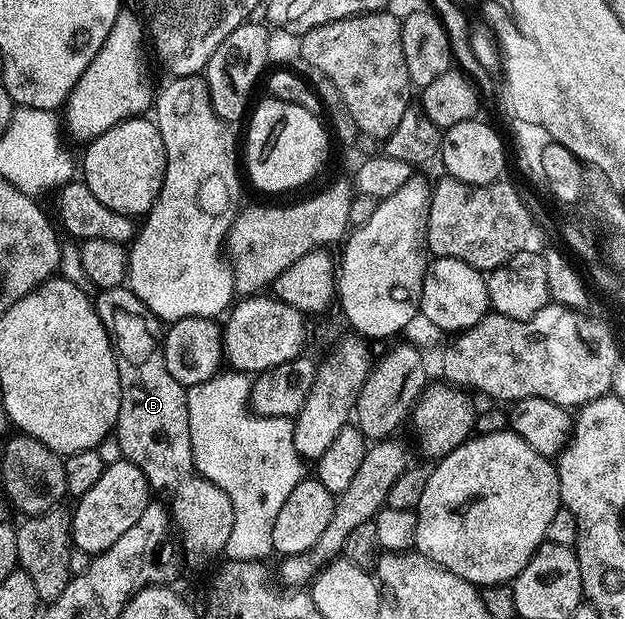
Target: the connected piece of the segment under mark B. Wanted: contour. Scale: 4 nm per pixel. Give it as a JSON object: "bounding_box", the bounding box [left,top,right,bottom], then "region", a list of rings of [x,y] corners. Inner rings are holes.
{"bounding_box":[93,286,234,556],"region":[[[129,286],[113,287],[107,291],[98,291],[96,298],[93,300],[94,308],[98,311],[100,321],[104,325],[104,329],[108,333],[111,345],[114,346],[114,360],[116,361],[116,369],[120,377],[120,414],[118,414],[118,426],[116,428],[116,438],[118,440],[118,449],[121,458],[127,459],[132,465],[136,465],[136,469],[140,469],[140,473],[144,473],[144,477],[150,483],[151,488],[155,492],[158,491],[174,491],[174,507],[172,506],[172,515],[176,520],[176,525],[182,529],[180,531],[180,543],[187,552],[190,551],[194,555],[219,555],[221,556],[228,545],[228,537],[232,537],[232,521],[234,520],[234,510],[232,509],[232,501],[228,501],[228,493],[224,493],[224,489],[220,489],[212,481],[208,481],[203,475],[195,473],[194,458],[192,457],[192,441],[190,440],[190,430],[188,429],[188,397],[186,396],[186,388],[168,373],[168,366],[165,365],[165,349],[163,347],[164,323],[163,320],[157,319],[152,313],[152,309],[148,309],[148,305],[144,305],[144,301],[140,301],[140,297],[136,297],[136,293],[130,290]]]}

